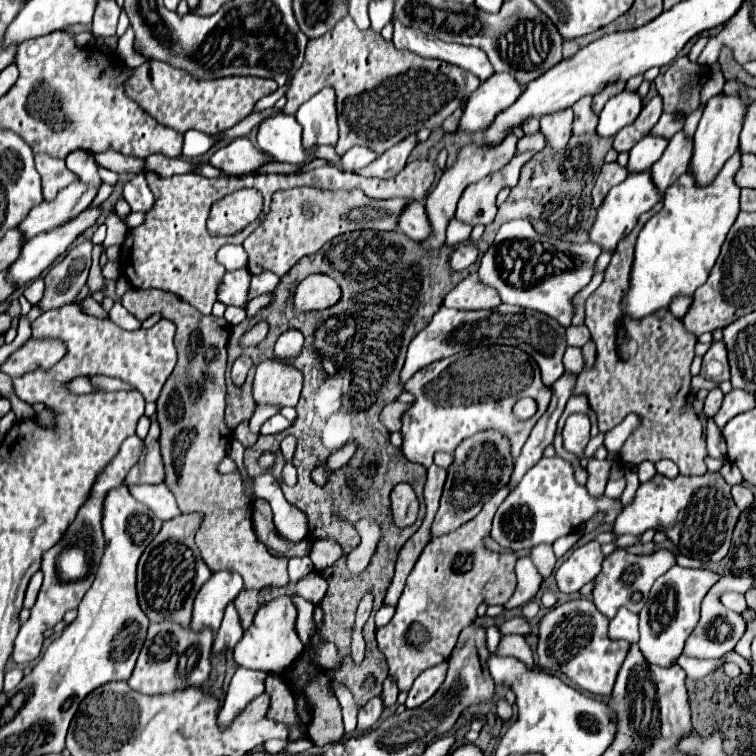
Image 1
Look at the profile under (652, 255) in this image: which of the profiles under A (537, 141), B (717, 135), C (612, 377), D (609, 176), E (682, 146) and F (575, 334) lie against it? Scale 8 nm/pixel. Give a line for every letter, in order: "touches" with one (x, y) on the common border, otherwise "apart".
A: apart
B: touches (716, 174)
C: touches (629, 279)
D: apart
E: touches (676, 182)
F: apart

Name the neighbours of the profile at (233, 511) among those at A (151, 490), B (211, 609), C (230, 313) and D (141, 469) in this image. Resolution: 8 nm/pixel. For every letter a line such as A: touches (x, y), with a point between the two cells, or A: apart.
A: touches (174, 496)
B: touches (232, 571)
C: touches (227, 321)
D: touches (159, 448)

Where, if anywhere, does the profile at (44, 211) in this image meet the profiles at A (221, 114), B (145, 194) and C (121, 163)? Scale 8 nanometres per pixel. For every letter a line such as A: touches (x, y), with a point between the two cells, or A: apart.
A: apart
B: apart
C: apart

